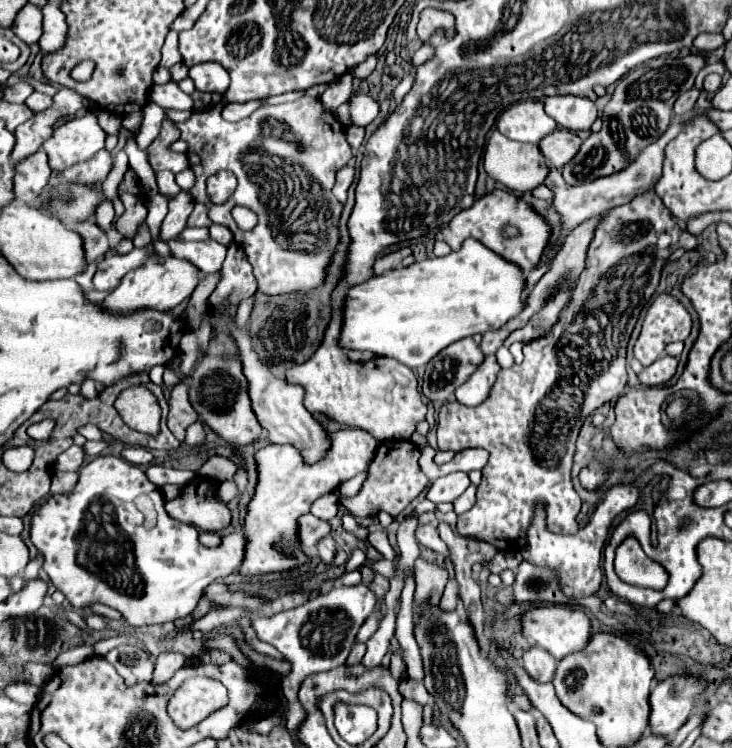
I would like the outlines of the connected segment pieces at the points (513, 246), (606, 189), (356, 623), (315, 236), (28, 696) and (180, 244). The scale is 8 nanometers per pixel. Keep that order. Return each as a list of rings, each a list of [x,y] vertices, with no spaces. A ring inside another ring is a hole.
[[[492,190],[482,198],[478,198],[470,208],[458,212],[444,228],[440,228],[436,232],[436,240],[444,240],[452,250],[458,250],[462,248],[462,242],[466,238],[474,238],[492,252],[498,252],[498,256],[502,256],[504,260],[518,264],[518,268],[522,268],[524,272],[530,272],[538,266],[540,256],[550,242],[550,234],[552,234],[550,222],[542,214],[538,214],[530,204],[526,204],[522,198],[518,198],[508,190]],[[506,224],[514,224],[520,230],[520,236],[504,238],[502,228]]]
[[[678,116],[672,118],[670,128],[668,128],[654,144],[650,144],[648,148],[644,148],[644,150],[636,156],[636,160],[630,162],[622,172],[614,172],[614,174],[610,174],[610,176],[602,176],[602,178],[596,178],[596,180],[586,182],[586,184],[580,184],[580,186],[568,186],[568,184],[564,184],[560,170],[554,170],[554,166],[550,166],[550,176],[546,176],[544,184],[546,184],[548,188],[552,188],[552,192],[554,192],[554,206],[556,206],[556,210],[558,210],[560,216],[562,216],[564,228],[566,228],[566,230],[572,230],[572,228],[576,228],[580,222],[584,222],[584,220],[588,220],[588,218],[594,218],[594,216],[598,216],[598,214],[602,214],[602,212],[614,208],[614,206],[622,206],[624,202],[630,202],[630,200],[636,198],[638,194],[652,190],[662,174],[666,140],[674,138],[674,136],[680,132],[680,124],[682,124],[682,120],[680,120]]]
[[[358,584],[352,588],[336,586],[328,594],[322,594],[298,608],[278,612],[270,618],[256,618],[256,616],[252,618],[256,636],[262,642],[268,642],[276,650],[280,650],[286,656],[286,660],[292,664],[292,672],[286,676],[286,680],[282,680],[282,692],[288,700],[288,710],[286,710],[288,724],[286,726],[290,732],[306,716],[296,698],[300,682],[314,672],[338,668],[346,662],[362,622],[374,612],[374,604],[376,604],[376,594],[364,584]]]
[[[302,96],[296,102],[288,102],[288,104],[262,106],[240,122],[222,120],[222,108],[221,102],[212,104],[208,110],[192,112],[188,122],[178,124],[182,132],[182,140],[186,140],[190,146],[188,150],[190,168],[196,174],[196,184],[190,190],[194,202],[206,204],[206,180],[212,174],[218,174],[220,170],[232,172],[238,180],[238,188],[234,190],[234,196],[230,196],[226,204],[212,206],[210,220],[230,228],[230,232],[234,234],[234,242],[246,252],[248,262],[254,268],[258,292],[266,296],[274,296],[274,294],[288,294],[294,290],[308,290],[322,286],[326,278],[326,268],[340,242],[338,222],[344,208],[332,194],[334,176],[352,158],[350,144],[344,136],[344,128],[340,128],[338,120],[332,114],[324,112],[318,98],[310,98],[310,96]],[[276,172],[282,172],[282,182],[276,180]],[[232,206],[246,206],[254,210],[258,216],[258,224],[252,230],[240,230],[230,216]]]
[[[16,682],[16,684],[10,684],[4,692],[6,692],[14,702],[34,706],[36,700],[38,700],[40,686],[32,686],[32,684],[28,684],[28,682]]]
[[[176,236],[176,238],[170,238],[166,244],[168,244],[172,256],[190,260],[204,274],[218,272],[222,268],[224,258],[226,258],[226,246],[220,244],[220,242],[214,242],[214,240],[208,240],[208,242],[186,242],[186,240],[180,240]]]

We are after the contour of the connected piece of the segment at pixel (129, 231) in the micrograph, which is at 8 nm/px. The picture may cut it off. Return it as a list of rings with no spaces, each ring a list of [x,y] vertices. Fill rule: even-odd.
[[[124,192],[124,194],[120,194],[120,198],[122,198],[122,204],[124,204],[124,214],[116,220],[116,230],[120,232],[122,238],[134,240],[134,236],[138,234],[144,218],[148,214],[146,196]]]

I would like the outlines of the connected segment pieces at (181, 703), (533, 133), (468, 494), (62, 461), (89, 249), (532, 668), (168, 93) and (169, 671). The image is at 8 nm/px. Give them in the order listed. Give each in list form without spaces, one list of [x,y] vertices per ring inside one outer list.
[[[190,678],[186,680],[178,694],[172,696],[168,704],[168,714],[183,730],[198,724],[210,712],[222,708],[228,702],[226,688],[218,680],[210,678]]]
[[[526,100],[506,108],[498,116],[496,128],[510,140],[538,144],[542,136],[548,136],[550,132],[554,132],[558,124],[550,120],[550,116],[544,112],[542,102]]]
[[[470,484],[468,488],[466,488],[466,492],[454,502],[454,512],[460,516],[464,510],[470,510],[472,506],[476,503],[476,486],[474,484]]]
[[[72,445],[66,452],[62,452],[58,459],[56,459],[56,470],[62,472],[76,472],[80,470],[80,466],[84,464],[84,448],[82,446]]]
[[[94,220],[90,222],[82,222],[72,226],[74,232],[78,232],[82,236],[82,244],[84,244],[84,256],[86,256],[86,266],[92,264],[96,258],[104,256],[110,250],[108,238],[106,234],[94,224]]]
[[[532,646],[530,650],[526,650],[522,654],[522,664],[526,668],[526,672],[540,682],[550,682],[554,678],[554,670],[556,670],[556,660],[554,656],[550,656],[544,648]]]
[[[168,82],[164,86],[152,86],[150,88],[150,100],[156,100],[156,104],[164,110],[193,109],[194,102],[188,94],[184,94],[176,82]]]
[[[166,652],[166,654],[160,654],[156,658],[156,668],[154,668],[154,676],[152,676],[152,684],[164,684],[166,680],[170,680],[178,668],[182,668],[184,664],[184,654],[180,652]]]

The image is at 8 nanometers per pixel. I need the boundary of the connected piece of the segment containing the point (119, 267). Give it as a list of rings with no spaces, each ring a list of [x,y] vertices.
[[[152,243],[146,248],[134,248],[128,254],[108,254],[96,268],[96,274],[92,278],[94,290],[108,290],[116,288],[122,280],[122,276],[138,266],[154,251]]]

